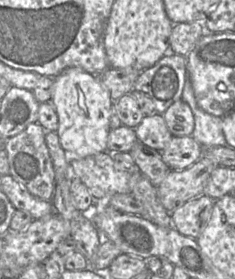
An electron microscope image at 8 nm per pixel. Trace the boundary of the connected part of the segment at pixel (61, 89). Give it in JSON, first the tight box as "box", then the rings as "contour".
{"box":[51,68,113,159],"contour":[[[69,68],[54,78],[51,99],[57,115],[59,142],[71,159],[81,159],[107,151],[113,100],[95,75]]]}

